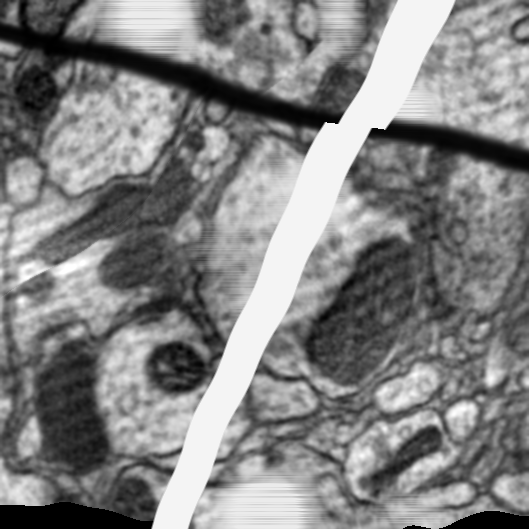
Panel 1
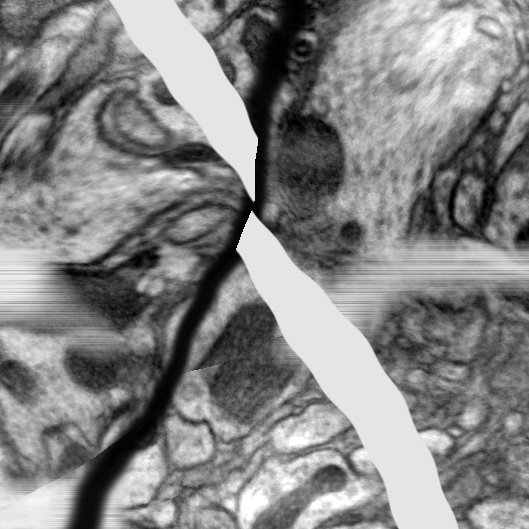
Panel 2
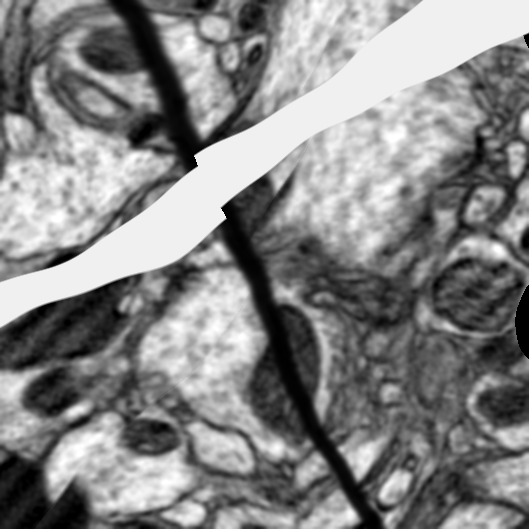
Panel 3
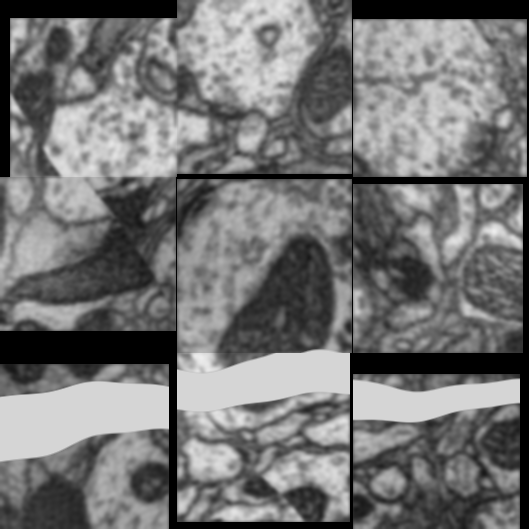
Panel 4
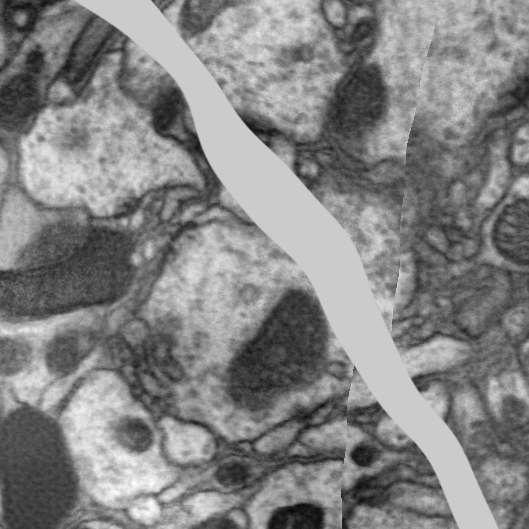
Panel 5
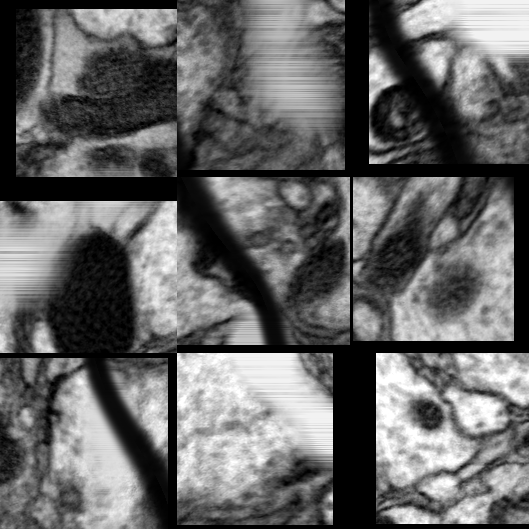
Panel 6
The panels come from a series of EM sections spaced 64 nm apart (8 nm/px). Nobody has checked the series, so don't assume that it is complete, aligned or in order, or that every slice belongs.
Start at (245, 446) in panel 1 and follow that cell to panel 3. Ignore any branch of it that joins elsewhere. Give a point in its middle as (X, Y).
(212, 486)

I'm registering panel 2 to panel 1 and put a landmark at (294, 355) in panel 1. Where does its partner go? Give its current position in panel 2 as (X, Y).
(200, 398)

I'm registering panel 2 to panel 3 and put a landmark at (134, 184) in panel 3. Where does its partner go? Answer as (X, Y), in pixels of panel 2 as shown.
(158, 202)

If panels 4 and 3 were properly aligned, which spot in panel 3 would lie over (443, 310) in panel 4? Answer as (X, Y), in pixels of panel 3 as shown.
(414, 325)

